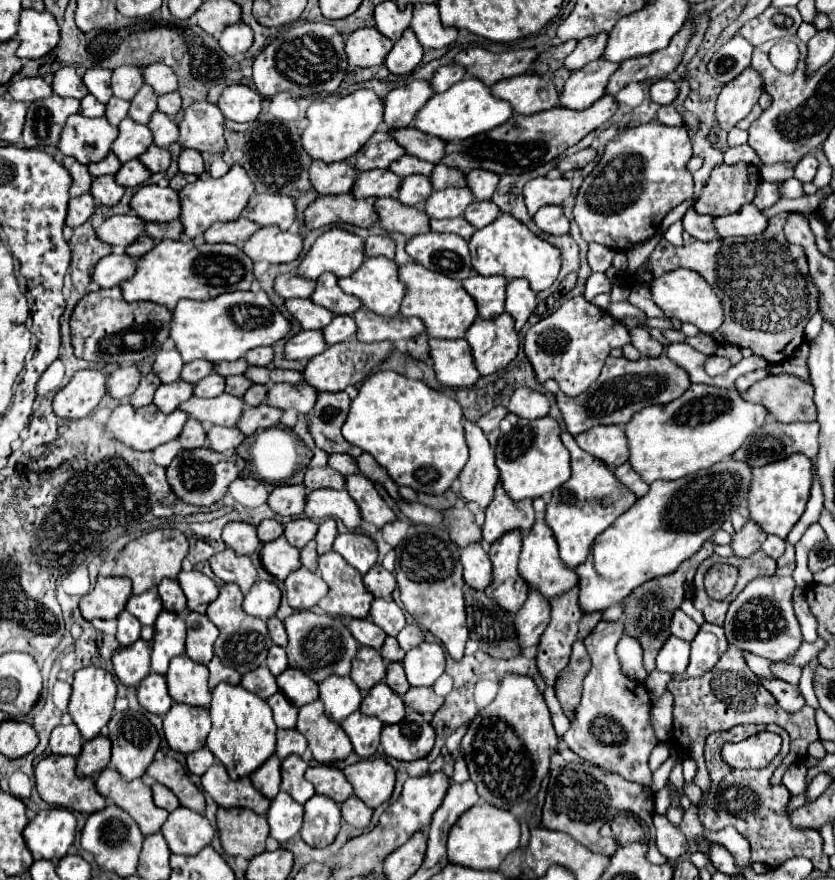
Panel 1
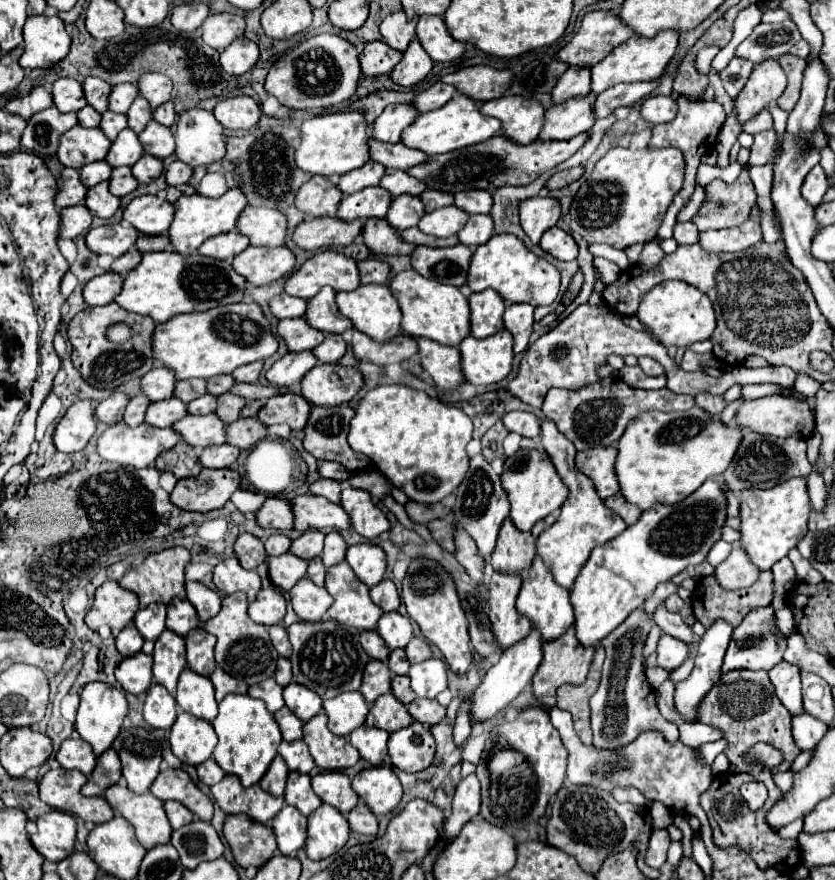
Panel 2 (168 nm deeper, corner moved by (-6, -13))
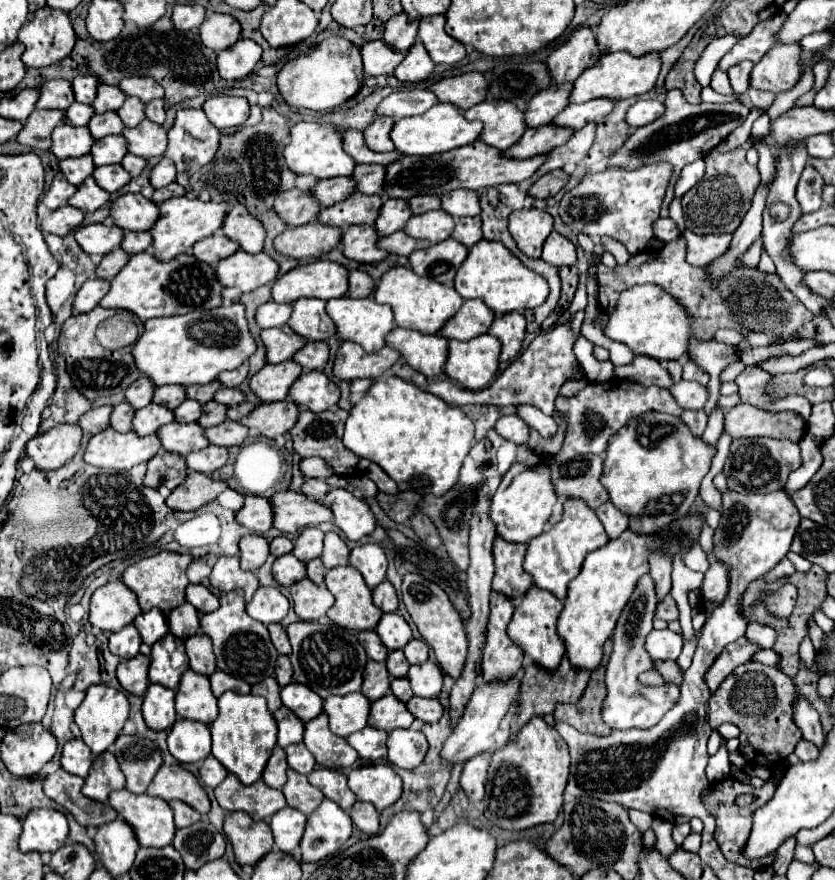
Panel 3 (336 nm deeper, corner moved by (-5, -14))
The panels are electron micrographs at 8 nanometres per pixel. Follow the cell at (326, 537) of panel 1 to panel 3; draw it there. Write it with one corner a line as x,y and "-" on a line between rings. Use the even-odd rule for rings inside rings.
327,532
325,534
325,548
323,548
321,560
323,560
323,566
327,570
335,568
335,566
347,566
347,562
349,562
349,548
339,538
339,534
335,534
335,532

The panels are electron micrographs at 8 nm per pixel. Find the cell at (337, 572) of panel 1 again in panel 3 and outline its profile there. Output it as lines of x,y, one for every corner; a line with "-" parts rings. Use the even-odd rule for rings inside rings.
341,566
329,570
325,574
325,584
335,596
335,604
327,612
335,624
358,631
377,626
383,612
373,604
371,590
355,568

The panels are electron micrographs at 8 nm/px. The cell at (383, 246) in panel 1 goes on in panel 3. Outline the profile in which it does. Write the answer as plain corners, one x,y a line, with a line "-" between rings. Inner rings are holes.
353,270
349,272
349,290
347,290
347,298
367,298
373,292
373,280
369,274
361,272
361,270

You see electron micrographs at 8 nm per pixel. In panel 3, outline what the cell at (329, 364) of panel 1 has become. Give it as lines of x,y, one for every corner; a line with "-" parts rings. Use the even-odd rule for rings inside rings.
313,370
301,374
289,388
289,398
311,412
325,412
337,406
339,386
333,384
323,372

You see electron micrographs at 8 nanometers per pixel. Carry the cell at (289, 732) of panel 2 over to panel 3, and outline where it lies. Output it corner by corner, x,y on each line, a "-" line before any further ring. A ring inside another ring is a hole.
281,706
277,712
273,712
277,726
279,726
279,736
277,736
277,744
281,748
295,744
295,742
303,742
303,722
285,706

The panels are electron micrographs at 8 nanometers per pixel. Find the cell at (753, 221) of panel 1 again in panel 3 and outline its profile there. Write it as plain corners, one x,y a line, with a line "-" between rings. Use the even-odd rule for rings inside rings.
685,230
683,238
687,240
687,258
685,260
691,266
707,266
711,260
715,260
717,256
727,252
733,236
731,234
699,236
699,234
693,234
691,230

